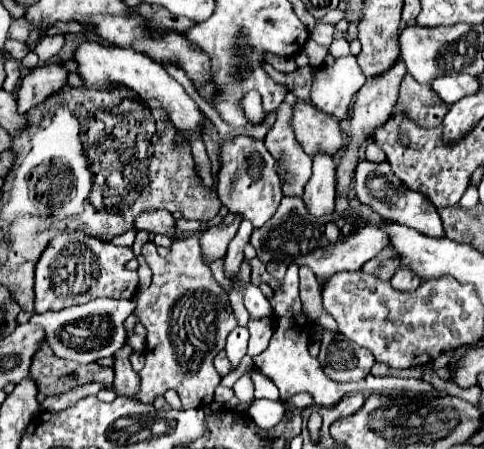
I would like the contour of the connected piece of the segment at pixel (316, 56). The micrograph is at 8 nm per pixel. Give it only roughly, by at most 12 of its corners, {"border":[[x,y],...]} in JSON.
{"border":[[312,39],[304,45],[310,67],[320,67],[328,55],[328,47],[312,45]]}

